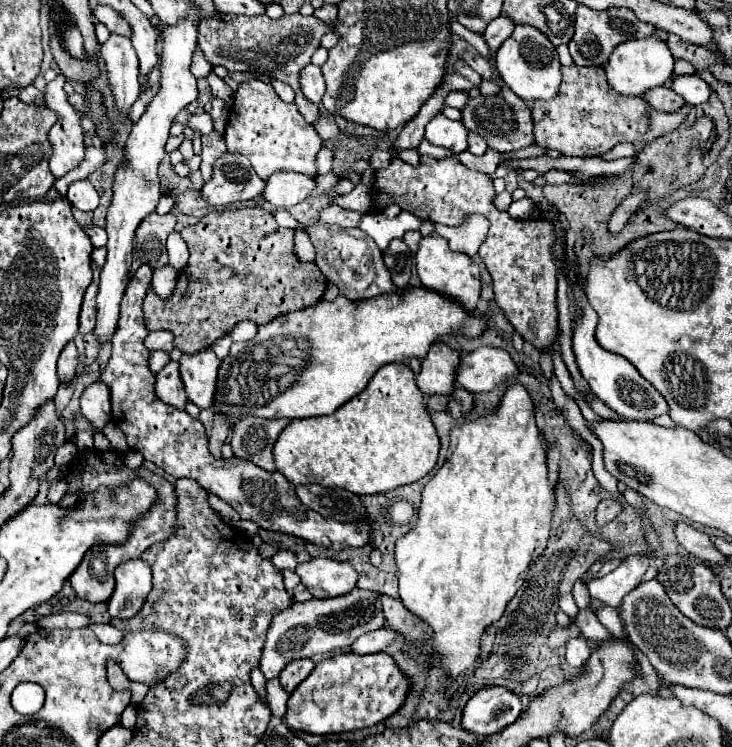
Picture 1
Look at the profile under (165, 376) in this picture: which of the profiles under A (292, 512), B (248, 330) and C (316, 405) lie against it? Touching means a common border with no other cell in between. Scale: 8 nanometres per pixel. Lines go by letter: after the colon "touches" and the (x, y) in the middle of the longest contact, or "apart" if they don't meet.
A: touches (161, 399)
B: apart
C: apart

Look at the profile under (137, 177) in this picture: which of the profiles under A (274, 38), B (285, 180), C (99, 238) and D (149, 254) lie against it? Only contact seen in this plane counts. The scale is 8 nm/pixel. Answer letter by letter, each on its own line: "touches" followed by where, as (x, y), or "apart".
A: touches (197, 34)
B: apart
C: touches (107, 235)
D: touches (136, 230)

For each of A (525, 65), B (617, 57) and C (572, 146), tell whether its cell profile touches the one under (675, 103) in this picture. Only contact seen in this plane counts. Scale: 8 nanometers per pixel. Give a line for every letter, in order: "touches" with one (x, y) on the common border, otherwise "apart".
A: apart
B: touches (654, 87)
C: touches (661, 111)

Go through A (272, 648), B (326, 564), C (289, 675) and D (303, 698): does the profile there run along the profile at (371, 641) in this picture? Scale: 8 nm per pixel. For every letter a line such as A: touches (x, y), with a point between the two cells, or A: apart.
A: touches (362, 634)
B: apart
C: apart
D: touches (366, 654)

